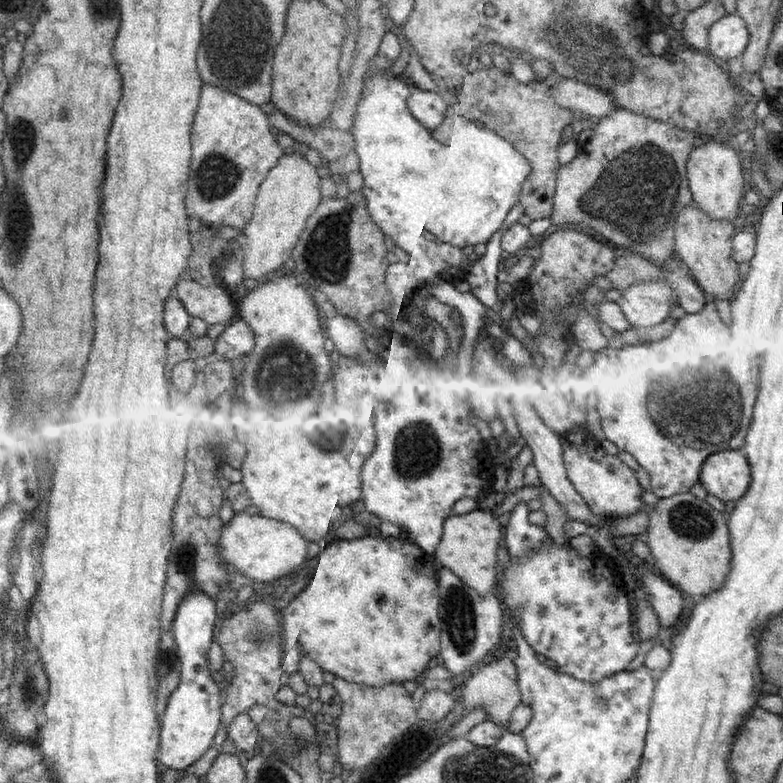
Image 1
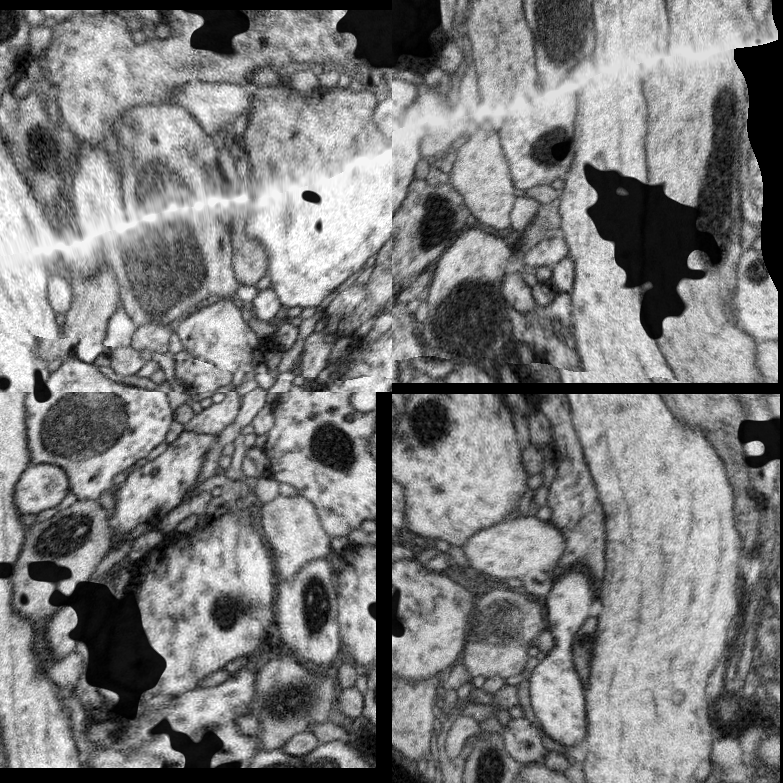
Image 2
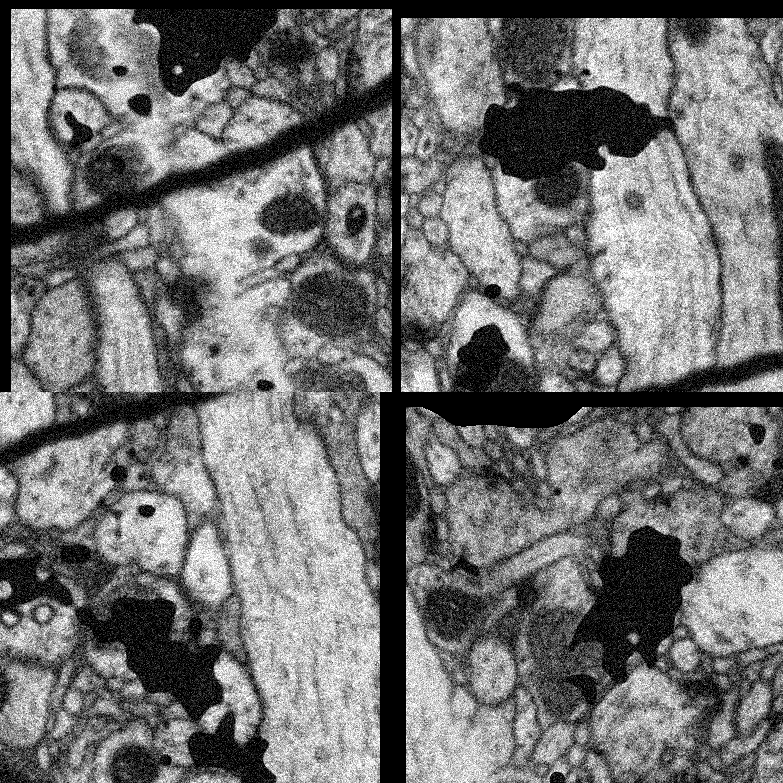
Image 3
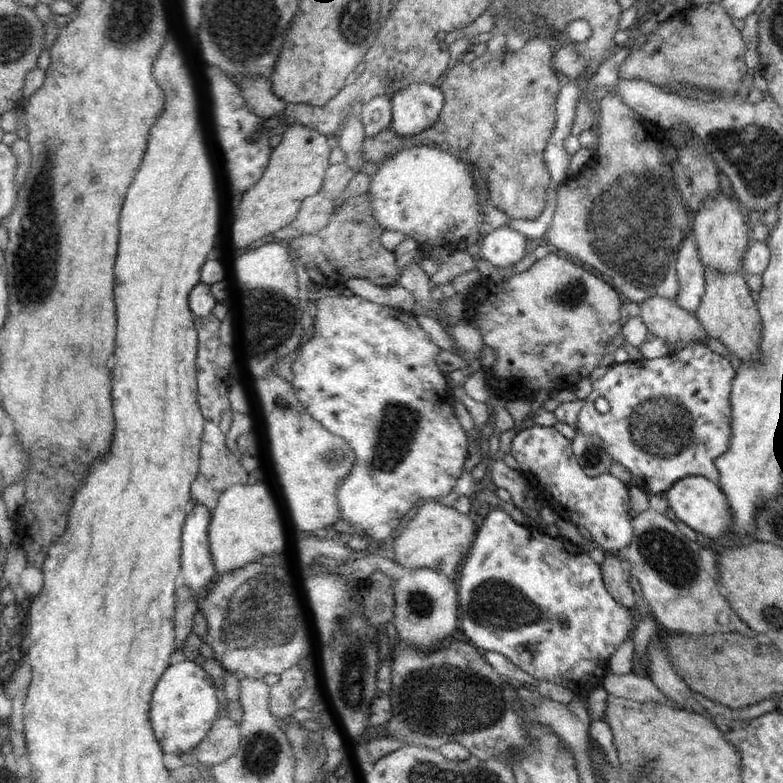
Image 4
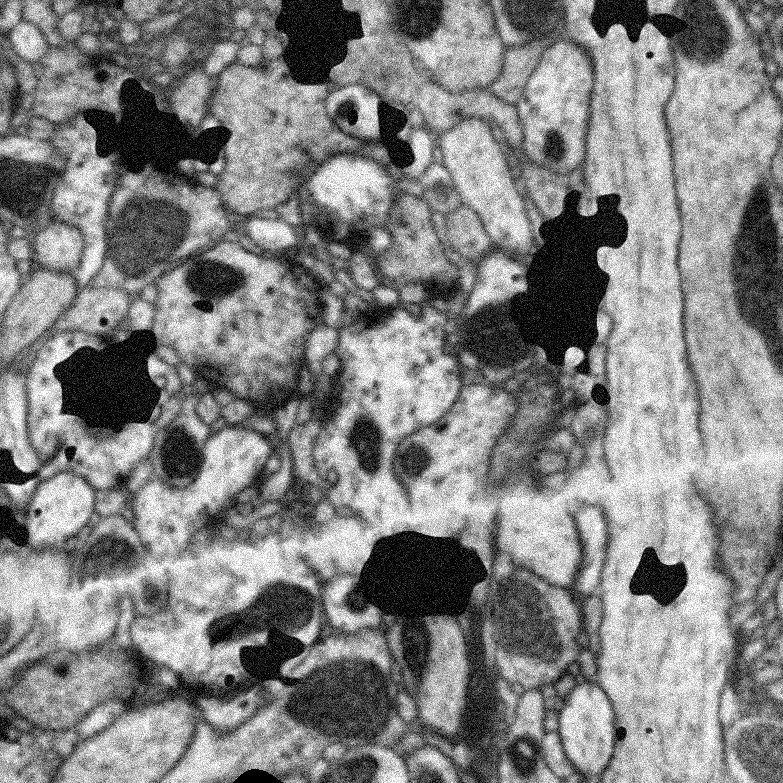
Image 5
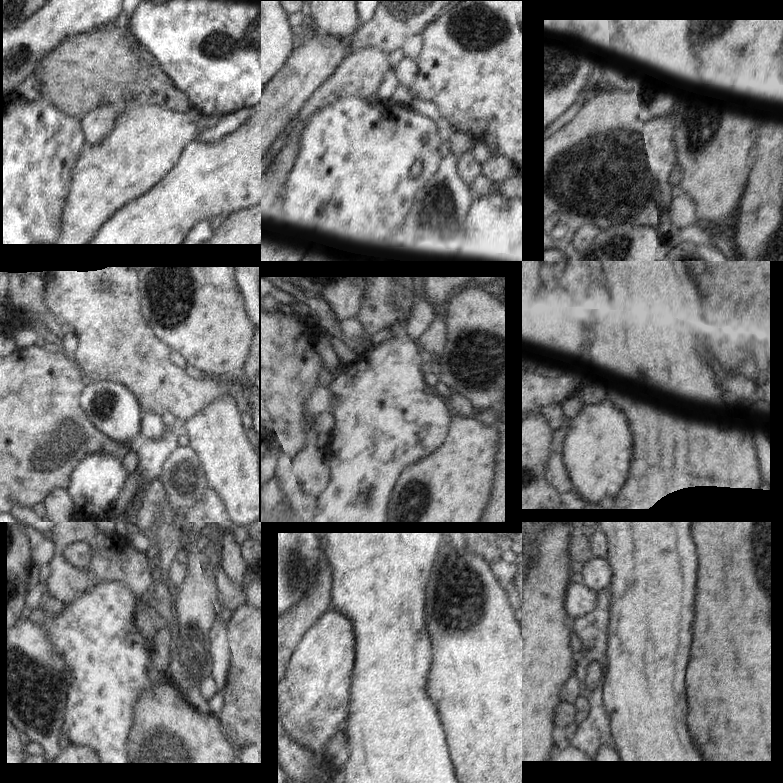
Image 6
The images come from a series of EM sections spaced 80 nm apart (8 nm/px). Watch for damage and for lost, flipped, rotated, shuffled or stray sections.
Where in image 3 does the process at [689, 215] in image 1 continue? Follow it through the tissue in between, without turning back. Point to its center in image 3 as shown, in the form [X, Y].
[488, 747]

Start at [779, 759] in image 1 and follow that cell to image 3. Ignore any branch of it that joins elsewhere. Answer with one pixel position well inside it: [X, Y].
[61, 323]

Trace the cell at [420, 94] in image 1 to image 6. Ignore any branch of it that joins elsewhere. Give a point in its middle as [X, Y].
[114, 411]

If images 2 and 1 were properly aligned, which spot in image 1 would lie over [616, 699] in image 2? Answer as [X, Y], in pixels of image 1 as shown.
[131, 715]

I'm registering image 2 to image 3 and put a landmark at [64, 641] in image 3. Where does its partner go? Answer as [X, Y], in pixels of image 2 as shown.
[447, 643]

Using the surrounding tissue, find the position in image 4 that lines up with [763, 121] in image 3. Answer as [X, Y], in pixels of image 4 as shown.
[58, 95]

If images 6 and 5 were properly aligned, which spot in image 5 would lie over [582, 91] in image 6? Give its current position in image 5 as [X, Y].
[315, 627]

